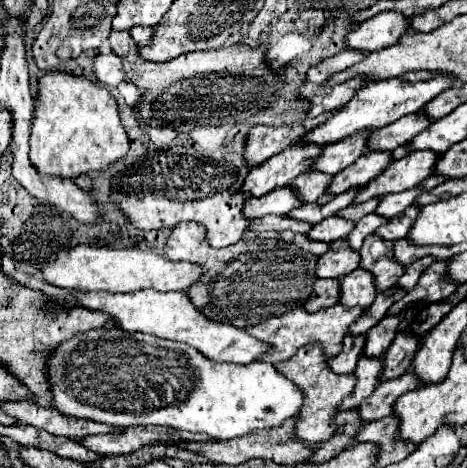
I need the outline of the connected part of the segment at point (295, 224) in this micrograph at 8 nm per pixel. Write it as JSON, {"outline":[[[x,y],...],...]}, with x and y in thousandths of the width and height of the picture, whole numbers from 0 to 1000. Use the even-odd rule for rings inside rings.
{"outline":[[[570,459],[557,468],[540,472],[540,485],[531,485],[531,494],[544,498],[565,498],[565,494],[630,494],[630,498],[655,498],[668,481],[651,476],[651,472],[634,472],[621,468],[612,459]]]}

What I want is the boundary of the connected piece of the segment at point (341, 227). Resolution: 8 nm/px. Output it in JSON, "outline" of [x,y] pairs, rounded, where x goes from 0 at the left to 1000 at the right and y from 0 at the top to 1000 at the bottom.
{"outline":[[[702,464],[690,476],[677,476],[668,485],[668,494],[655,498],[660,511],[668,515],[694,515],[694,519],[711,519],[719,511],[737,511],[749,494],[754,494],[754,472],[728,468],[728,464]]]}

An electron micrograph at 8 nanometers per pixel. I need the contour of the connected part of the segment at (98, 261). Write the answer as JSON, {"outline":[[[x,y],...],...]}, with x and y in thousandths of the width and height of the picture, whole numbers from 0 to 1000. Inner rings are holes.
{"outline":[[[163,524],[150,536],[133,536],[116,558],[90,571],[94,600],[133,618],[163,622],[236,622],[236,626],[278,626],[296,618],[334,622],[398,622],[433,588],[433,571],[420,562],[373,562],[325,536],[291,532],[236,532],[201,524]]]}

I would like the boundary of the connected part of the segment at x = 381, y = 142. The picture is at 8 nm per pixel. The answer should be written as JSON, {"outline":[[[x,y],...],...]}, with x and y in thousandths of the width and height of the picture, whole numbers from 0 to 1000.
{"outline":[[[899,237],[882,246],[865,246],[848,263],[797,280],[784,301],[784,314],[792,323],[844,323],[848,314],[874,306],[882,293],[891,293],[912,271],[921,271],[921,259]]]}

